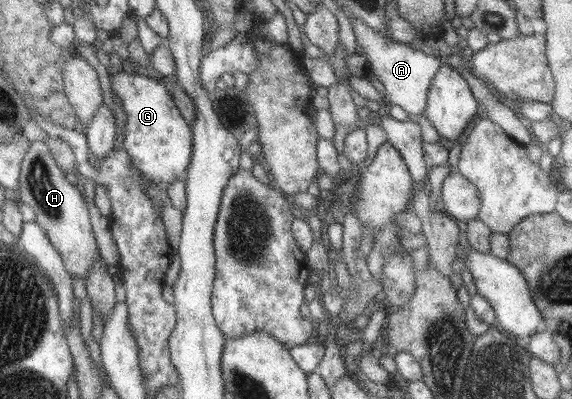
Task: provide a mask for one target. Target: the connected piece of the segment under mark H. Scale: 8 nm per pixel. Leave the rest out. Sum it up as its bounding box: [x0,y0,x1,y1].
[18,141,98,282]

